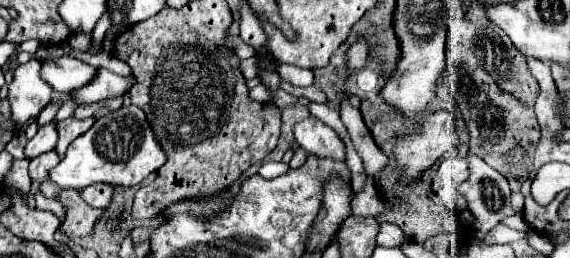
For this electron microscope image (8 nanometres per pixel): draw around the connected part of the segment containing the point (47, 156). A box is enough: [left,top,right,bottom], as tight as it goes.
[29,150,59,184]

